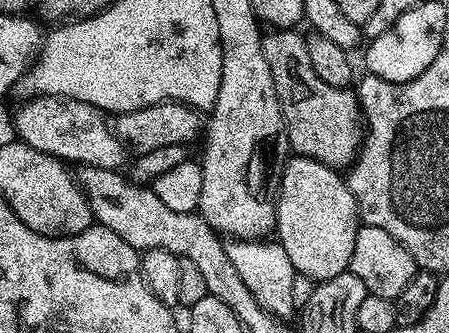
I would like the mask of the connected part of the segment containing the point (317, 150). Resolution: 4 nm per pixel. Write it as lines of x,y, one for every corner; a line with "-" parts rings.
270,31
262,38
282,117
286,120
289,148
299,157
310,157
339,171
353,166
364,144
364,114
357,92
332,87
312,71
306,37
298,31

